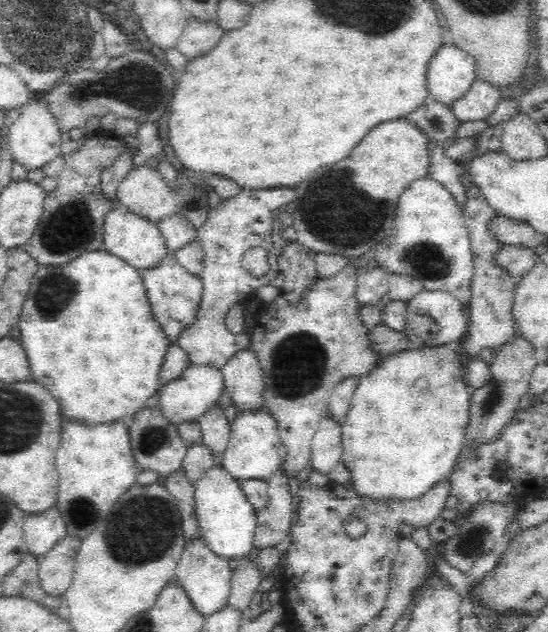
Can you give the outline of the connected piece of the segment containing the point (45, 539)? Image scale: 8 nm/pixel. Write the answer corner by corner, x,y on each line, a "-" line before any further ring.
56,507
46,510
45,513
28,513
23,517
23,539
27,552
38,561
68,536
60,511

